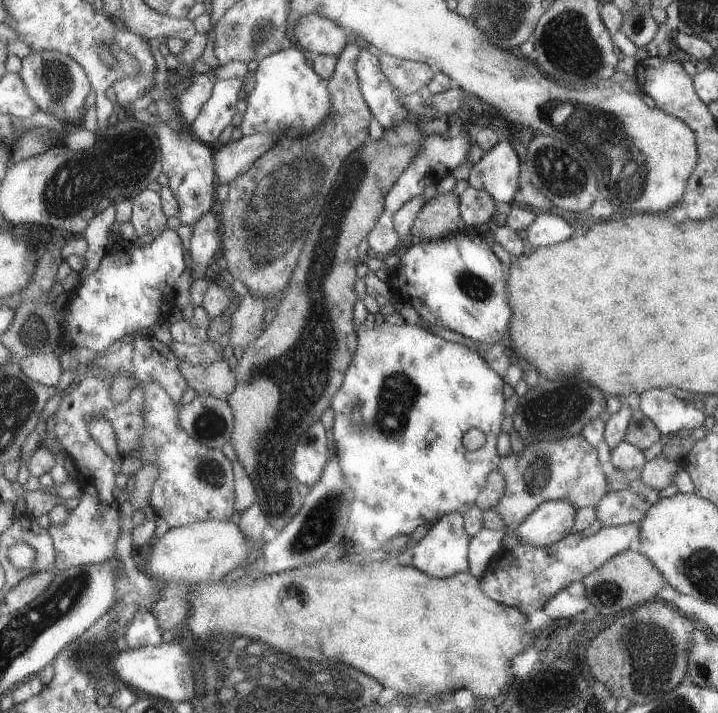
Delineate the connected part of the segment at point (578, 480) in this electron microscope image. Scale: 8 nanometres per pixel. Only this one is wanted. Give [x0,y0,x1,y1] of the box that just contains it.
[494,433,607,531]

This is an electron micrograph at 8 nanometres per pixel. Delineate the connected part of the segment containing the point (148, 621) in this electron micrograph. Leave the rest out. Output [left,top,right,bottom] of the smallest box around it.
[124,610,163,649]

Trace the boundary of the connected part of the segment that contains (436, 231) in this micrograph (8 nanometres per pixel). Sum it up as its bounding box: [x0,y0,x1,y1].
[411,190,464,241]

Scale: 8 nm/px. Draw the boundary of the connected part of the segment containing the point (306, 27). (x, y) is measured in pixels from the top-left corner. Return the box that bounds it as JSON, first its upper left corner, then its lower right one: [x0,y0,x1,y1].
[292,14,349,57]

